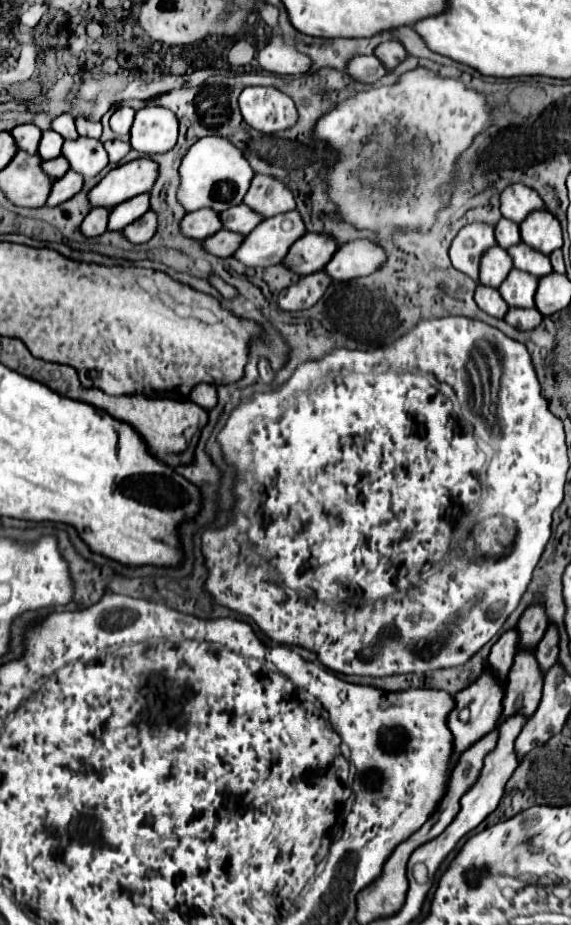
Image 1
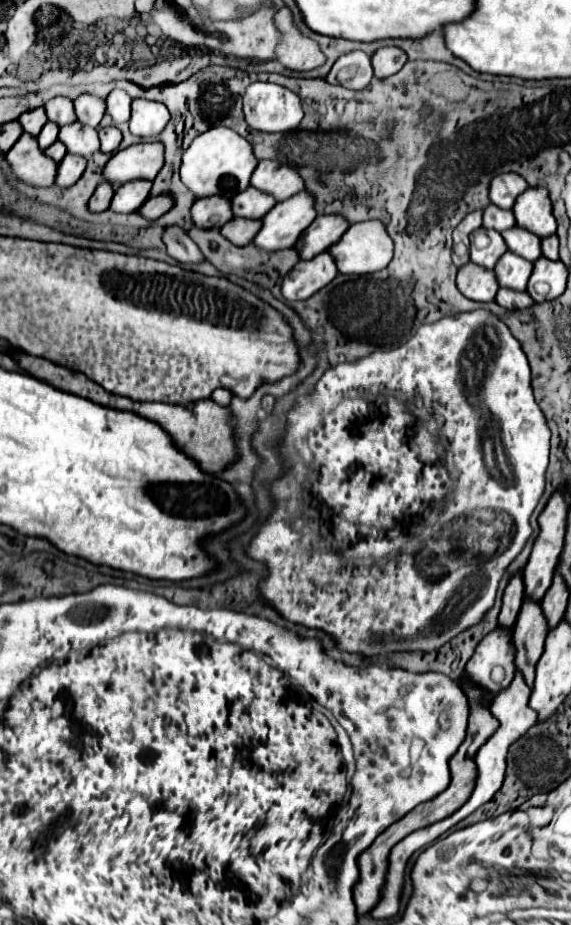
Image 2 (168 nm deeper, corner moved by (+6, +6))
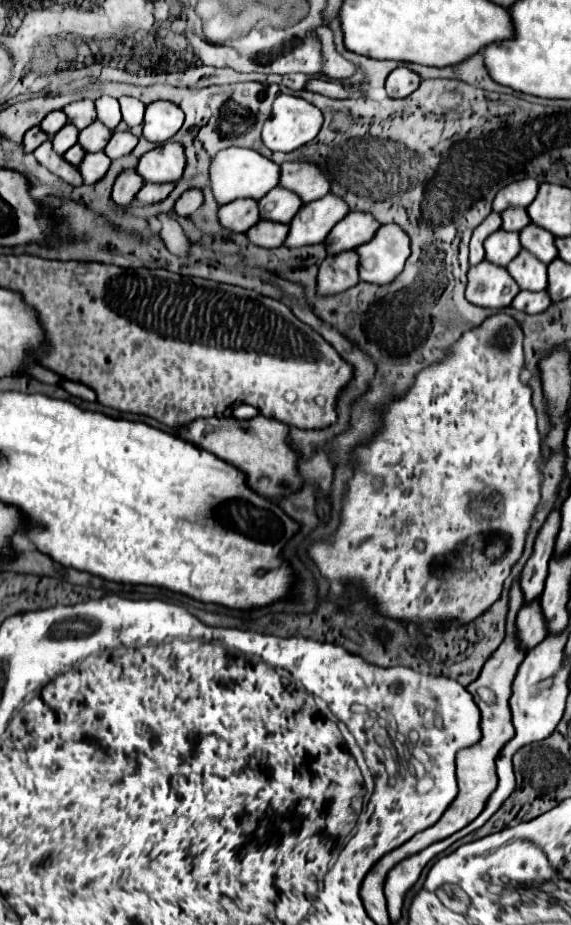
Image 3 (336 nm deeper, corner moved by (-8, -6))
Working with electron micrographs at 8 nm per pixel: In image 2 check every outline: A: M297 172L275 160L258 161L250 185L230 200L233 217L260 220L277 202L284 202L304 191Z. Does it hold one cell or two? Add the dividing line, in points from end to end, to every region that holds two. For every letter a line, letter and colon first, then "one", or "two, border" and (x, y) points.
A: two, border (249, 185), (264, 191), (277, 201)

